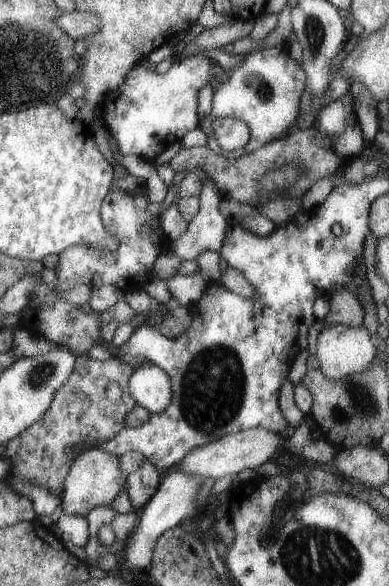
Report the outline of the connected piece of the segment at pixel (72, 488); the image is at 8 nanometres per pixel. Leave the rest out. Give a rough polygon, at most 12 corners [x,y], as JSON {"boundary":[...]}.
{"boundary":[[99,447],[74,460],[62,512],[86,517],[126,488],[119,457]]}

